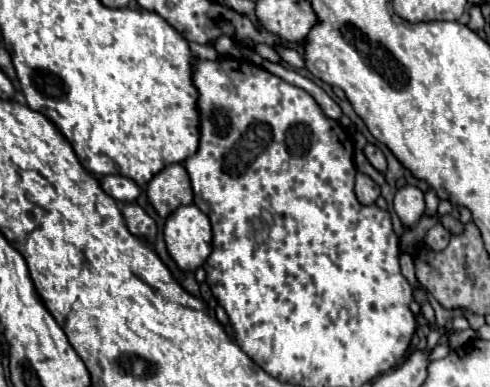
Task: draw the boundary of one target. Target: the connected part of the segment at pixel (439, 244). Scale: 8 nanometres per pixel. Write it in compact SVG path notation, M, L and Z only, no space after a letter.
M435 224L427 236L425 236L425 242L429 248L433 250L443 250L447 244L449 244L449 238L451 238L451 232L447 228L443 228L441 224Z

